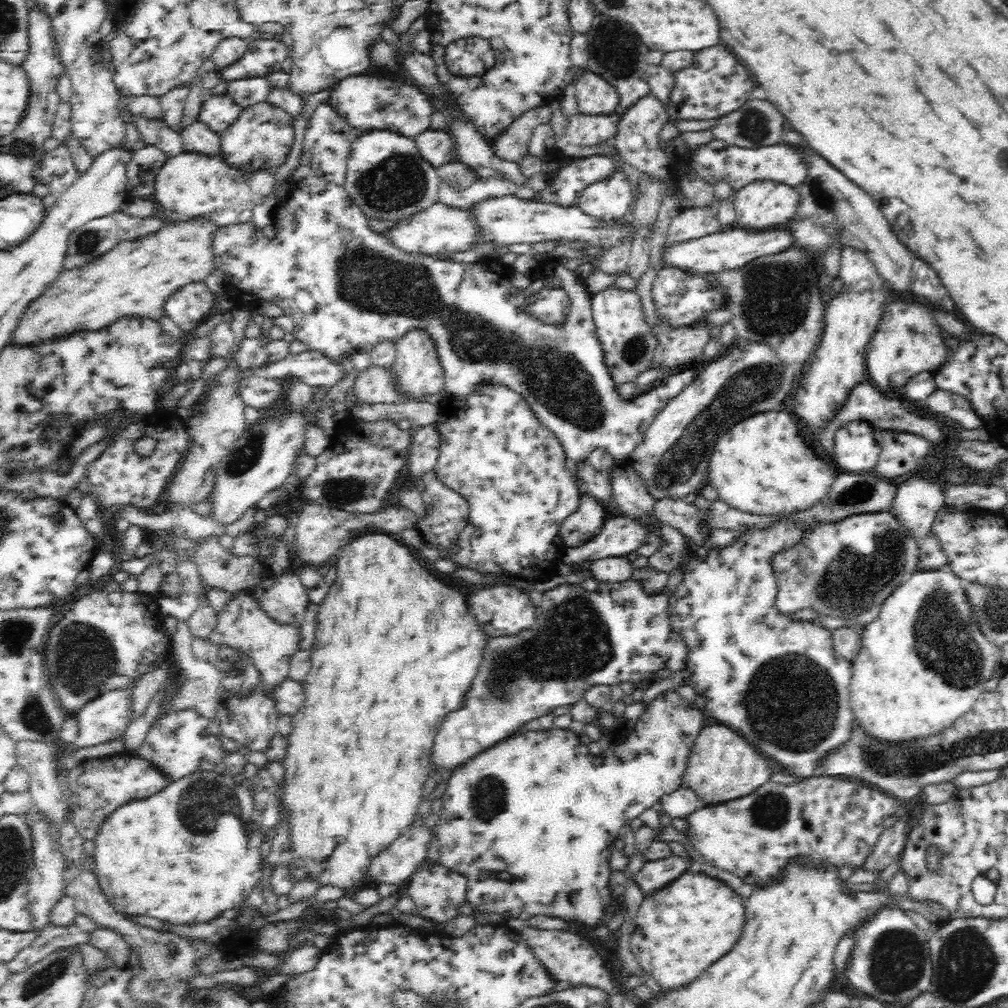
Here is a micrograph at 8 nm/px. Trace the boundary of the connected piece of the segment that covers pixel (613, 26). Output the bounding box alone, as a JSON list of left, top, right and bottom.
[583,14,650,116]

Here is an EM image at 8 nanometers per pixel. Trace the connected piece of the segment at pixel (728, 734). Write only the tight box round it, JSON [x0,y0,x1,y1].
[686,726,778,804]

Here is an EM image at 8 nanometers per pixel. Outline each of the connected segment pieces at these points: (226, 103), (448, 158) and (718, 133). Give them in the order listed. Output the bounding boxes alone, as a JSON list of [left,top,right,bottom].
[[198,84,244,133],[413,127,457,167],[699,94,786,150]]

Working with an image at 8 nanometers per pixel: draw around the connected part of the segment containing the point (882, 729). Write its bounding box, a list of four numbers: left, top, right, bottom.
[849,569,1001,743]

